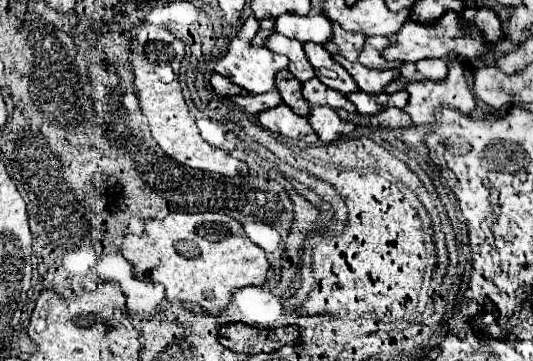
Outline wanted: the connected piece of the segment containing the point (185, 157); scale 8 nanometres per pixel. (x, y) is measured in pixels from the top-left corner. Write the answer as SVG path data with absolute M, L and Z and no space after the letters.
M140 23L132 31L134 31L134 41L130 45L132 49L130 63L134 71L134 87L138 91L142 115L148 119L156 143L164 149L166 155L192 169L218 173L224 177L236 177L236 175L244 177L248 173L246 163L232 159L226 151L208 145L200 137L196 121L190 117L188 105L182 95L182 87L178 83L178 67L184 57L184 43L176 39L168 29L150 23Z

